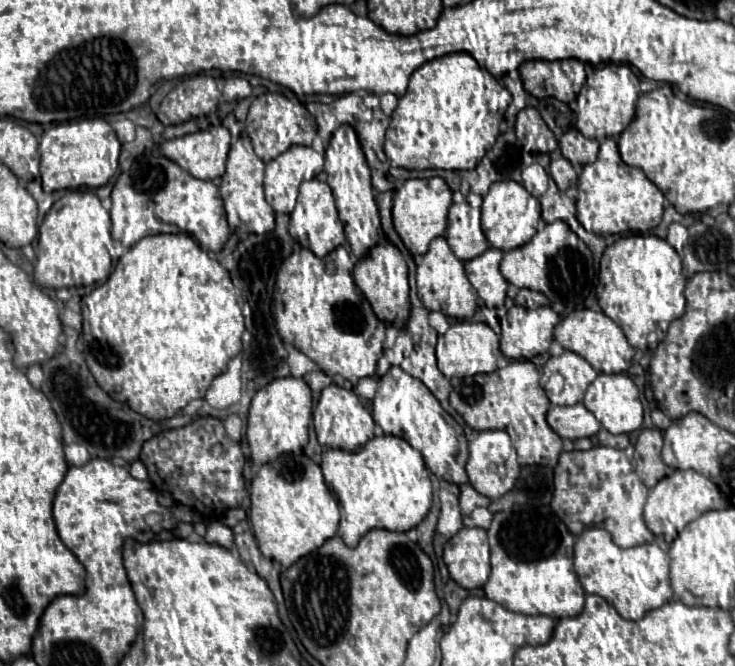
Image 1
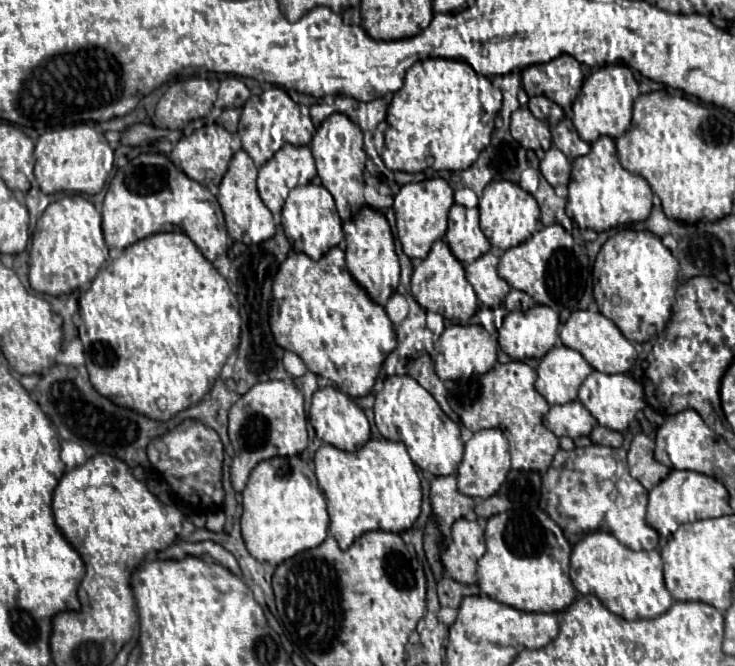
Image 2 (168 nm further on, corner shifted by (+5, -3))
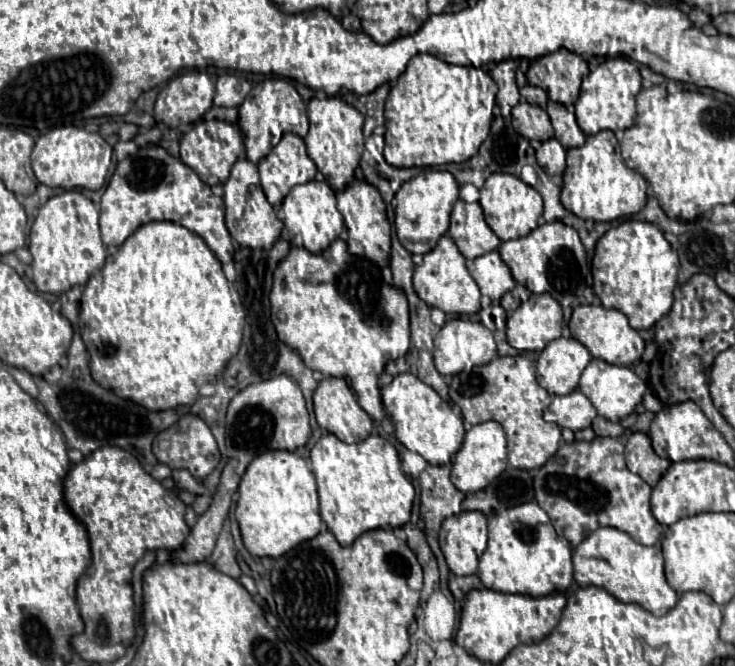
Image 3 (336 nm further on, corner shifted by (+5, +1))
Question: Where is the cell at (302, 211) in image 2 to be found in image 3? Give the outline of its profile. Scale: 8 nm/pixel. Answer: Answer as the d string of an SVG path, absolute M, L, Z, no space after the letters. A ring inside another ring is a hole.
M305 182L295 186L287 198L283 200L281 208L279 208L279 218L285 222L285 226L293 232L293 234L301 234L303 238L303 246L309 252L323 252L335 238L339 238L345 222L341 212L337 210L337 198L335 192L327 186L327 182Z

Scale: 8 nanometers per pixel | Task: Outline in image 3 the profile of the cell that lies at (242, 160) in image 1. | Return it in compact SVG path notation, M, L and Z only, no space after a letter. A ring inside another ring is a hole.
M239 158L223 188L225 188L223 200L225 200L225 206L227 206L225 224L227 224L231 238L239 246L245 246L245 248L251 248L251 250L269 250L279 240L281 230L283 230L283 222L277 220L273 206L267 202L267 198L261 190L257 166L253 162L249 162L247 158Z

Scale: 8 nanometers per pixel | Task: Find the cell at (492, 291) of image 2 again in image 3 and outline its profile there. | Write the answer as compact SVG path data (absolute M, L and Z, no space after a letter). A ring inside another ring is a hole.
M497 250L471 260L469 272L471 272L473 280L477 282L481 294L489 296L493 302L499 302L499 298L505 292L509 292L509 290L513 290L513 286L517 286L517 282L511 276L509 266L501 260Z

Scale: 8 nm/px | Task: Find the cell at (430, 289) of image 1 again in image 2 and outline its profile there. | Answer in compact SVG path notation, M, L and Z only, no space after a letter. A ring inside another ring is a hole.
M435 240L427 258L413 270L410 292L427 312L437 312L443 318L459 322L459 324L465 324L477 310L475 290L465 278L463 264L451 254L445 240Z

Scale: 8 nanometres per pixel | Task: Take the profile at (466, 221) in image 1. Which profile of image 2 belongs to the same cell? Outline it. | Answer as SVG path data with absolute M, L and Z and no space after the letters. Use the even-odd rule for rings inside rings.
M457 204L449 210L449 228L445 240L453 256L463 264L475 262L491 248L481 232L478 208L467 209Z

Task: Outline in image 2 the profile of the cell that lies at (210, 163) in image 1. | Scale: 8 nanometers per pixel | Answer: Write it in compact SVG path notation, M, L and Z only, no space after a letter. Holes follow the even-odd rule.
M209 124L209 126L203 126L199 130L195 130L193 134L181 138L175 148L171 150L169 158L171 162L183 172L187 174L191 180L203 184L203 186L209 186L209 184L219 184L227 166L229 166L229 160L233 156L233 150L231 150L231 134L219 126L219 124Z

